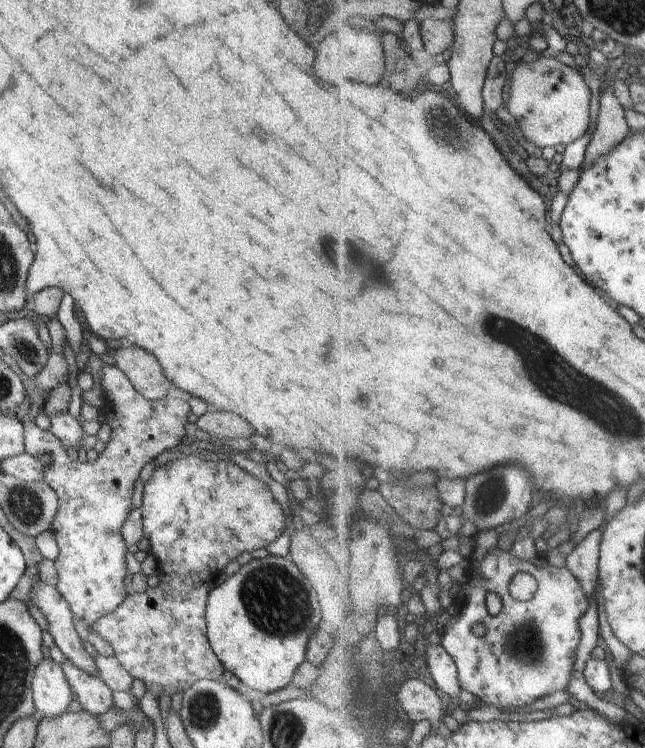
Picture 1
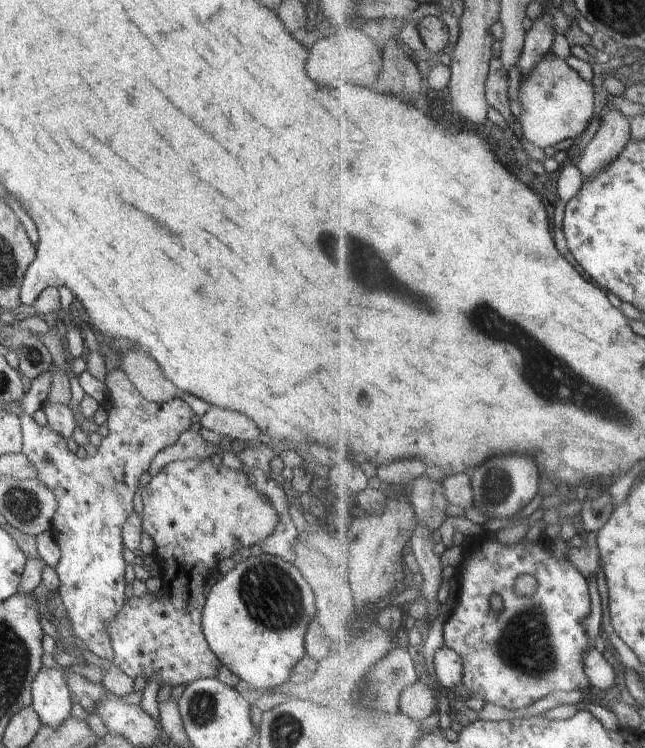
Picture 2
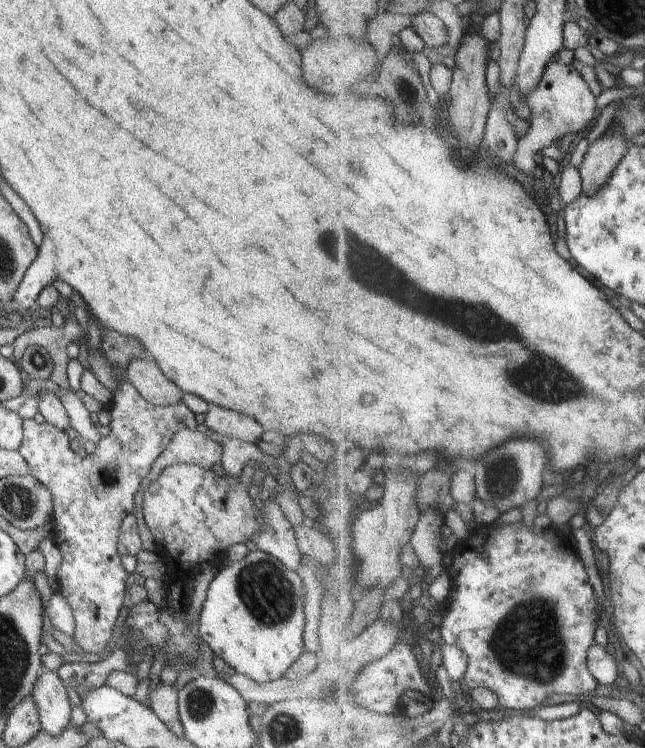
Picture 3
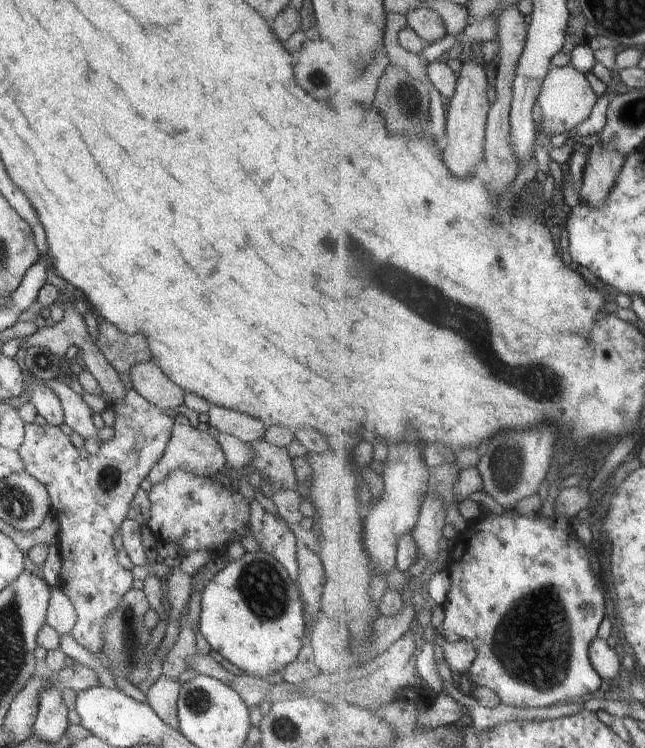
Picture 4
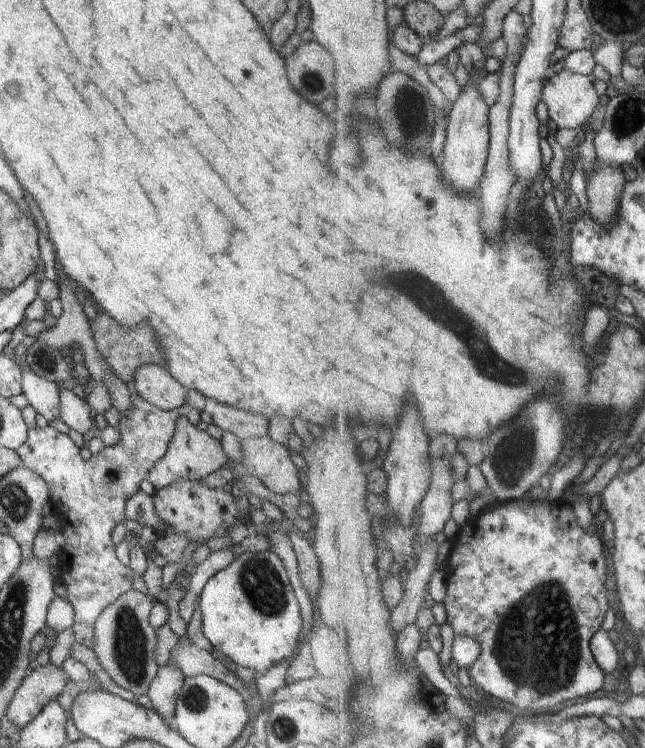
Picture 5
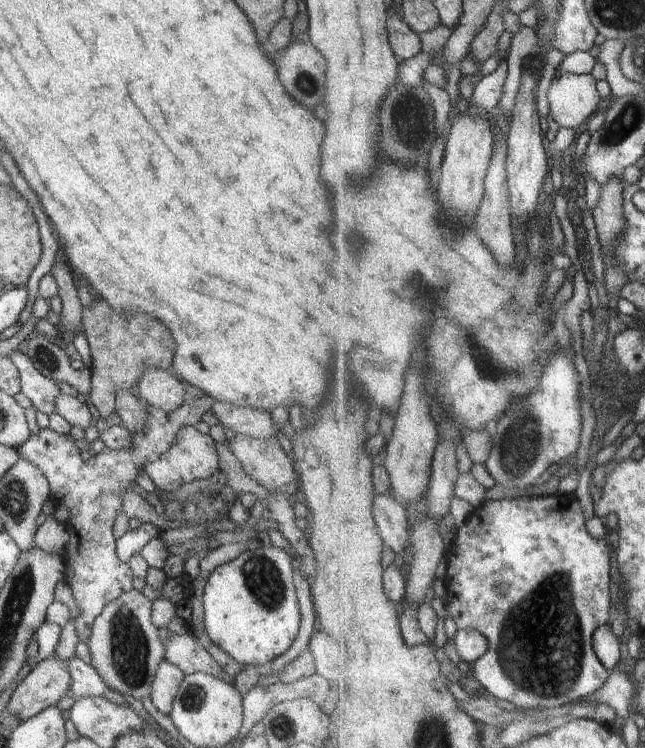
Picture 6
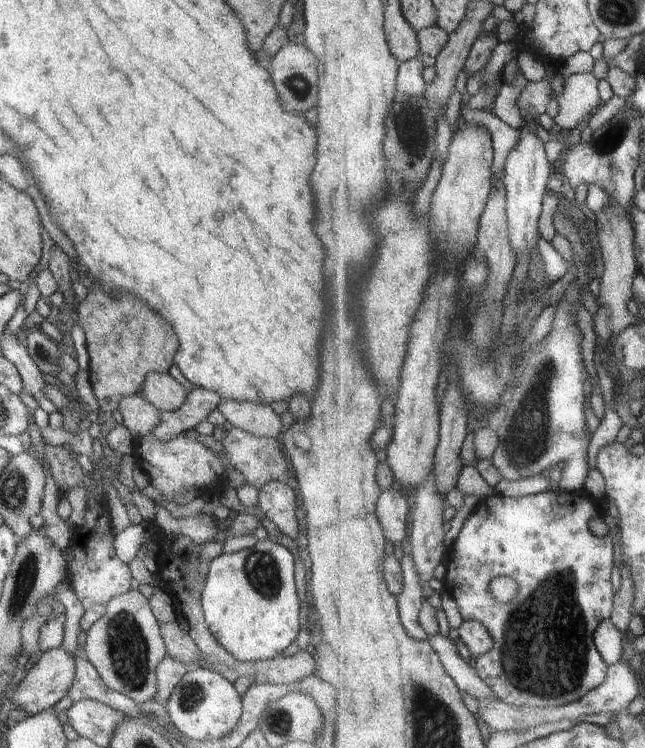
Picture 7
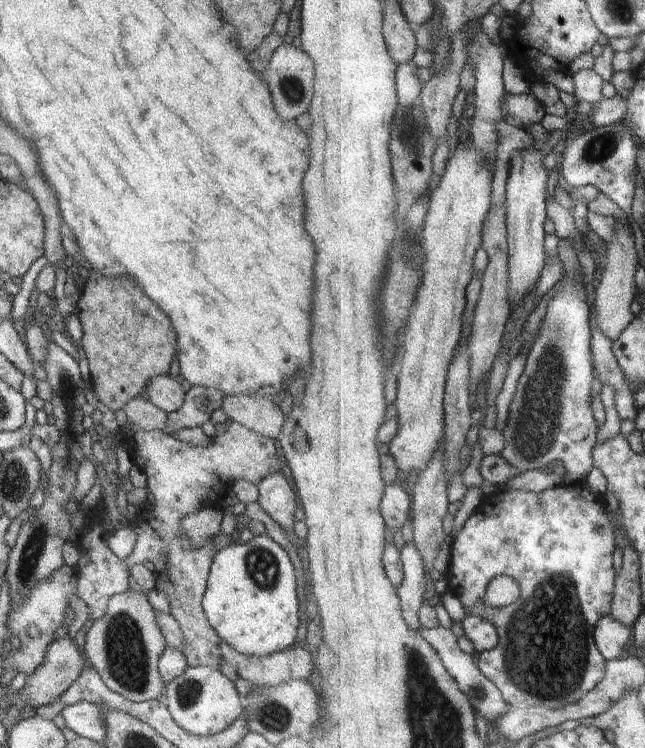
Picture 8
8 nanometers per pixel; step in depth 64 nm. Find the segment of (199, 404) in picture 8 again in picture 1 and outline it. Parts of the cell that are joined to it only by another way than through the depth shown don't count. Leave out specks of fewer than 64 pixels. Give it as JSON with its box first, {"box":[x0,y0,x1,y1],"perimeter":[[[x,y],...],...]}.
{"box":[21,365,191,657],"perimeter":[[[115,365],[102,366],[100,384],[106,403],[104,423],[111,428],[111,435],[106,448],[94,462],[71,460],[62,442],[50,430],[38,428],[28,415],[22,418],[21,424],[25,452],[42,460],[43,482],[54,490],[59,501],[51,526],[60,552],[54,562],[58,573],[56,591],[72,612],[74,630],[80,640],[93,646],[104,657],[115,657],[112,646],[98,636],[92,626],[100,618],[115,612],[130,591],[124,583],[128,571],[125,562],[128,547],[121,530],[134,508],[134,484],[146,464],[182,443],[191,409],[186,400],[171,397],[154,402],[145,400]]]}

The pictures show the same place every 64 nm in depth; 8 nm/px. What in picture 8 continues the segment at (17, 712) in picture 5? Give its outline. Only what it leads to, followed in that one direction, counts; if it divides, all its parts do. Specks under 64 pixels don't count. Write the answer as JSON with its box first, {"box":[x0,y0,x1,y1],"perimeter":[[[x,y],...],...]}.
{"box":[11,636,85,709],"perimeter":[[[68,636],[50,643],[44,658],[42,664],[36,667],[34,672],[19,680],[21,692],[13,692],[11,699],[22,705],[29,704],[35,709],[52,704],[70,688],[70,685],[79,677],[85,664],[75,646],[74,638],[69,639]]]}

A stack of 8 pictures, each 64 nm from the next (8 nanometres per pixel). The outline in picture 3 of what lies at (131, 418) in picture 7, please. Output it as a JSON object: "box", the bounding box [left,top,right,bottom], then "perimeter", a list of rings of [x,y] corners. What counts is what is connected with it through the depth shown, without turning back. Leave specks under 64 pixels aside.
{"box":[10,314,118,394],"perimeter":[[[71,314],[66,317],[65,324],[61,328],[57,328],[54,326],[47,326],[44,324],[38,329],[32,329],[30,331],[24,331],[12,344],[12,348],[14,348],[14,352],[12,356],[10,356],[10,360],[17,364],[17,362],[21,362],[24,351],[30,346],[30,345],[38,345],[41,347],[44,347],[51,356],[52,362],[53,362],[53,369],[51,372],[50,380],[54,381],[57,384],[57,387],[62,390],[70,389],[70,385],[68,385],[68,378],[66,377],[66,367],[68,362],[70,362],[70,359],[68,358],[68,355],[66,354],[66,347],[71,342],[79,342],[79,344],[83,347],[83,359],[85,364],[88,368],[95,374],[96,378],[100,380],[108,390],[110,390],[113,394],[113,390],[115,389],[115,386],[118,384],[118,381],[115,379],[114,376],[114,370],[113,365],[110,365],[106,362],[104,355],[100,354],[98,351],[95,355],[90,355],[91,350],[87,346],[88,342],[88,335],[86,335],[82,327],[77,323],[76,319],[74,318],[74,315]]]}

